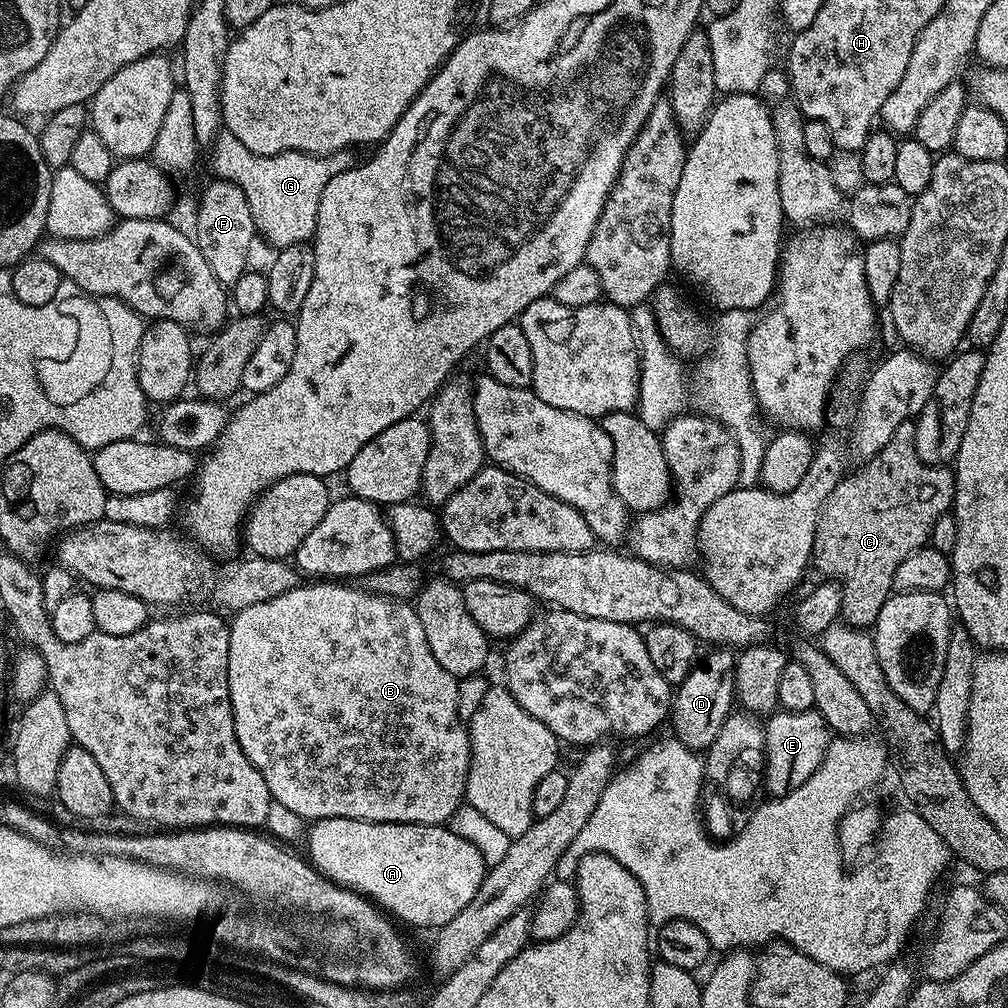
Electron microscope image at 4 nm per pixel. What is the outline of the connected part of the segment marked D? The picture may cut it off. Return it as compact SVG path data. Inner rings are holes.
M716 646L711 651L675 689L670 709L670 725L676 731L673 732L675 739L697 754L703 753L714 738L718 738L726 718L734 711L737 653L728 646Z

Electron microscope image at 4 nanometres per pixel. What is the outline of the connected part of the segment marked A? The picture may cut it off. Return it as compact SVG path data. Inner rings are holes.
M326 818L325 820L315 821L307 829L306 840L307 836L307 859L323 876L330 878L335 884L341 884L341 886L348 888L352 892L359 892L361 896L368 897L373 904L379 906L389 917L395 918L400 924L401 922L404 924L413 924L416 928L432 928L431 930L444 928L446 922L450 922L450 918L454 918L454 914L462 914L462 910L466 910L466 906L470 906L474 894L478 894L478 890L482 886L486 875L486 863L479 852L479 847L474 842L467 841L466 838L452 833L443 824L375 824L374 822L355 820L354 818Z

